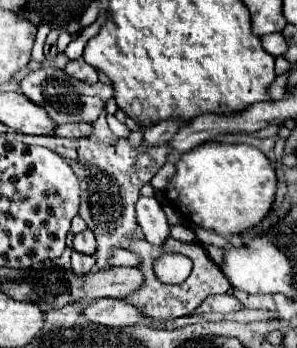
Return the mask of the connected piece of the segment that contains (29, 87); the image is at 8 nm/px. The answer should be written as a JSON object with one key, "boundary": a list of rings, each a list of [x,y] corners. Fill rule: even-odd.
{"boundary":[[[44,64],[40,70],[30,72],[22,82],[22,94],[28,96],[34,104],[42,106],[48,116],[56,122],[56,124],[68,124],[68,122],[96,122],[100,112],[104,110],[106,102],[110,98],[114,98],[114,88],[110,84],[84,84],[80,80],[68,80],[68,76],[64,74],[64,70],[52,66],[52,64]]]}

